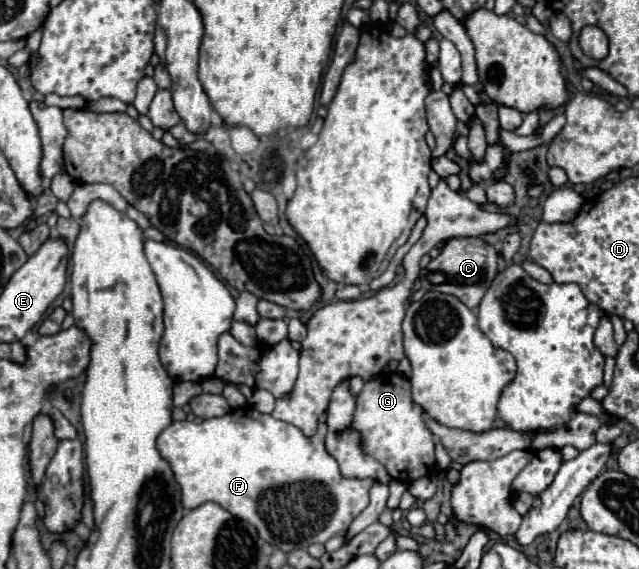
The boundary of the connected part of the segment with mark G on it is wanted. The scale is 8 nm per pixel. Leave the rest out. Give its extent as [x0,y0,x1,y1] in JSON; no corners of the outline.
[353,373,435,481]

